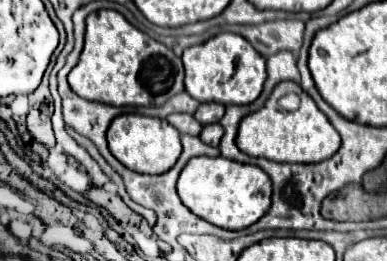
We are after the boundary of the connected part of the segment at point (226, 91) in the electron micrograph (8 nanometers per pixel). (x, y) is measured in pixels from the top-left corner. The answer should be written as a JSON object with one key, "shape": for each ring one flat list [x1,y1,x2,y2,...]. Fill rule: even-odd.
{"shape":[[223,32,211,40,191,46,183,52,185,64,185,90,199,102,219,102,219,104,251,104,255,102,267,80,265,58,239,34]]}

